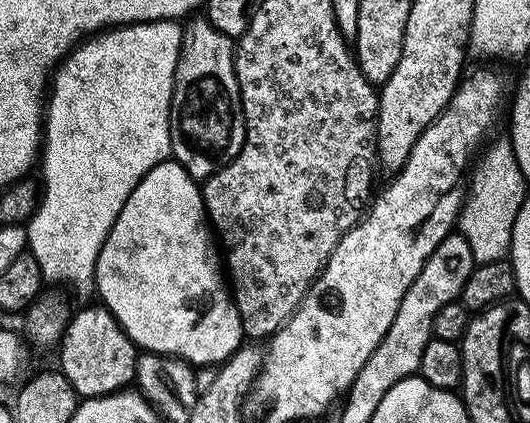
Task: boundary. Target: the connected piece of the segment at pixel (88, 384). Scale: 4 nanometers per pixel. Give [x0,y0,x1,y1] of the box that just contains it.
[58,305,137,399]

